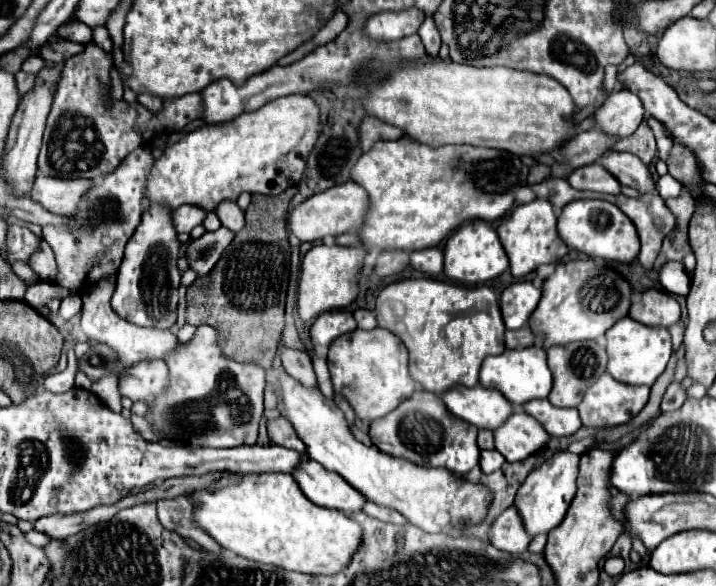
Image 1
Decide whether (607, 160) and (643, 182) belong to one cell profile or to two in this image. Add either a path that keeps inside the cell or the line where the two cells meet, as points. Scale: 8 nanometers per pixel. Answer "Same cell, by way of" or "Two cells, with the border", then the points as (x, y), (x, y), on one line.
Same cell, by way of (641, 178)

